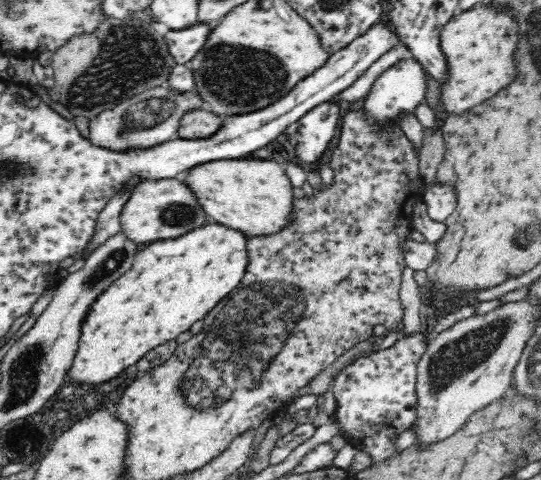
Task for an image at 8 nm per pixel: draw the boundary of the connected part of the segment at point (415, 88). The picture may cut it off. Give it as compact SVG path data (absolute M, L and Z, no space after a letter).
M413 56L403 58L382 72L372 83L372 88L364 97L364 113L374 125L398 129L402 118L415 114L416 108L422 102L426 102L426 90L428 90L426 69Z

